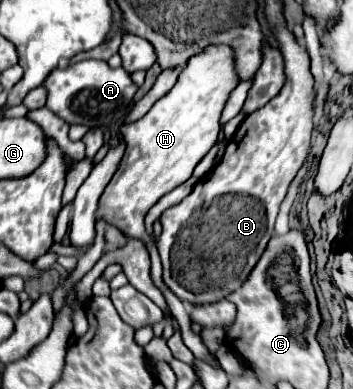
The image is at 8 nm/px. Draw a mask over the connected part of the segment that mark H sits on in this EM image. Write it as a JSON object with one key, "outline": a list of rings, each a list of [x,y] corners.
{"outline":[[[208,45],[202,53],[196,53],[188,61],[176,85],[162,99],[158,99],[142,119],[126,123],[122,127],[126,153],[122,157],[118,171],[114,173],[112,181],[104,191],[98,209],[98,217],[106,217],[110,225],[116,225],[128,237],[138,237],[146,245],[151,260],[152,280],[162,291],[173,318],[179,323],[183,342],[196,358],[204,361],[212,361],[210,354],[199,335],[192,332],[185,305],[163,282],[162,264],[156,249],[156,241],[152,241],[152,237],[146,233],[144,215],[162,195],[166,195],[180,183],[188,181],[196,165],[202,161],[202,157],[216,145],[218,135],[222,131],[220,123],[222,111],[226,107],[230,93],[240,83],[234,57],[236,53],[228,45]]]}

